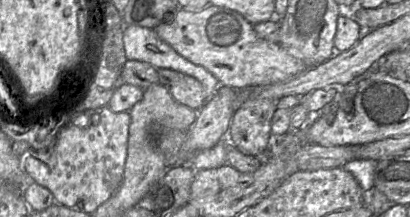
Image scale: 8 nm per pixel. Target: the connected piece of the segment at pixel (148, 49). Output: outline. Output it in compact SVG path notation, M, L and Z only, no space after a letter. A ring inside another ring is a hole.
M125 25L123 44L127 60L147 62L156 69L168 68L198 79L205 90L206 100L220 86L219 80L210 71L184 58L152 28Z

